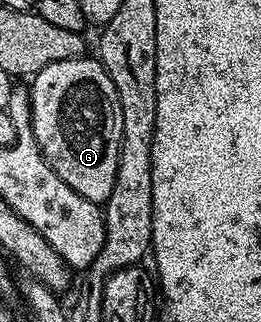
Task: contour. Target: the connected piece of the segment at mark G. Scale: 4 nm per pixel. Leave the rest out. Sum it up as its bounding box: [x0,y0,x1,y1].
[29,55,121,203]

